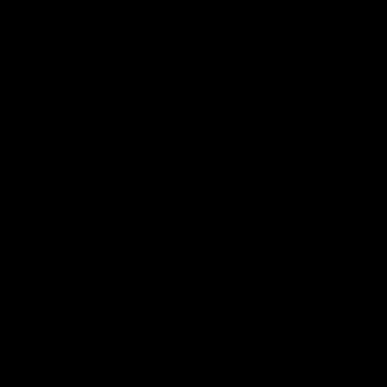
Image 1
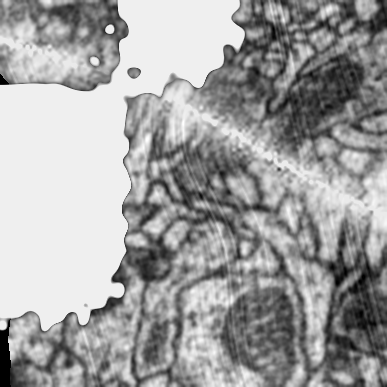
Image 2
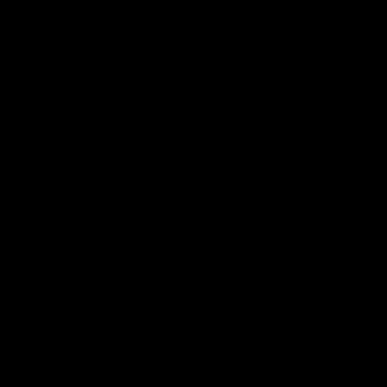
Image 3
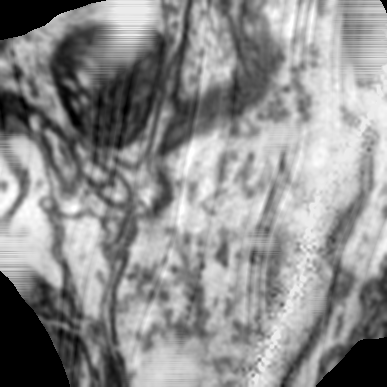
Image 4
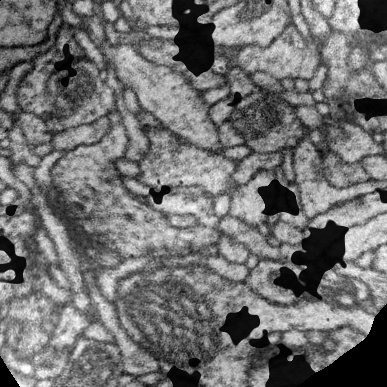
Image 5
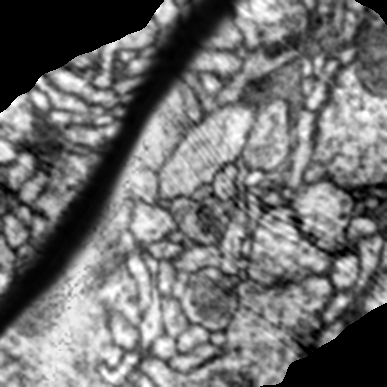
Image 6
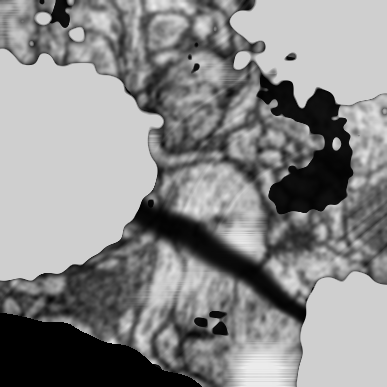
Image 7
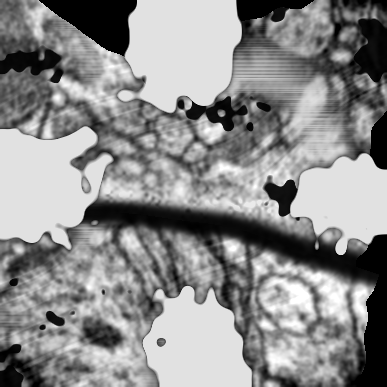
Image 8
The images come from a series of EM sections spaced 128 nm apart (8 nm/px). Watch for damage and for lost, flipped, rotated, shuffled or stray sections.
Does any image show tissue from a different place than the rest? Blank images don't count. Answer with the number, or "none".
4

